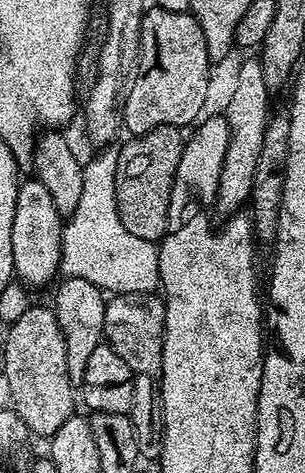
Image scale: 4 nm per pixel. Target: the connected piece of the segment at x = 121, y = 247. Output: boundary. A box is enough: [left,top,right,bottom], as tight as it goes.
[62,147,159,293]

